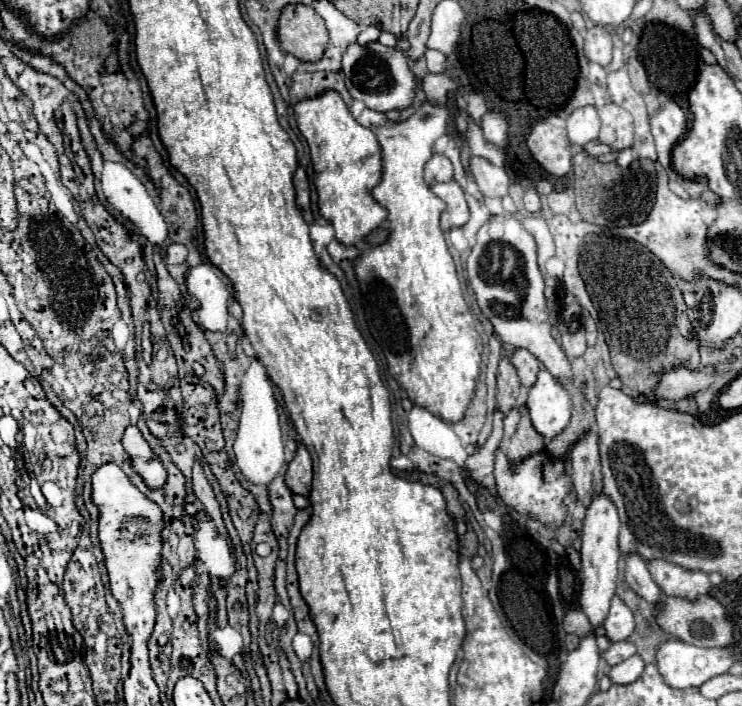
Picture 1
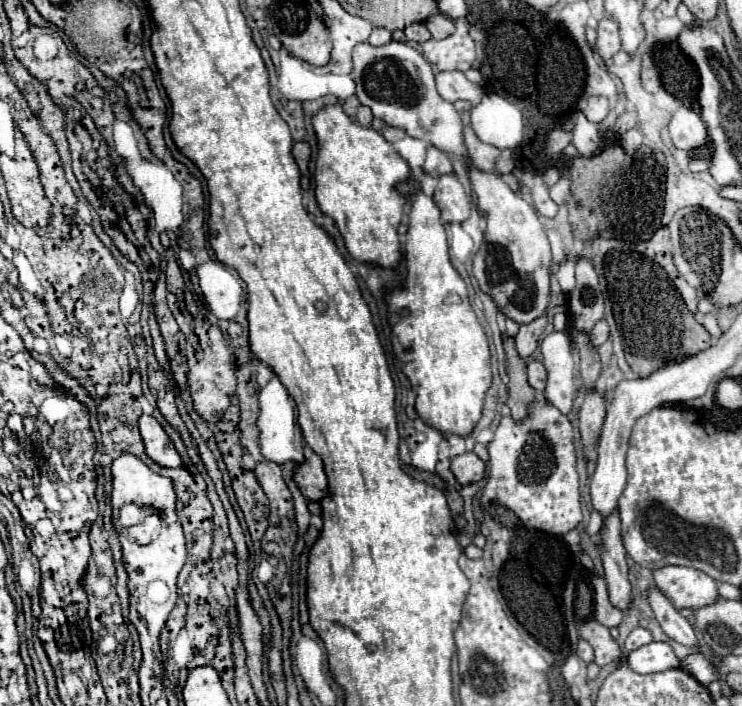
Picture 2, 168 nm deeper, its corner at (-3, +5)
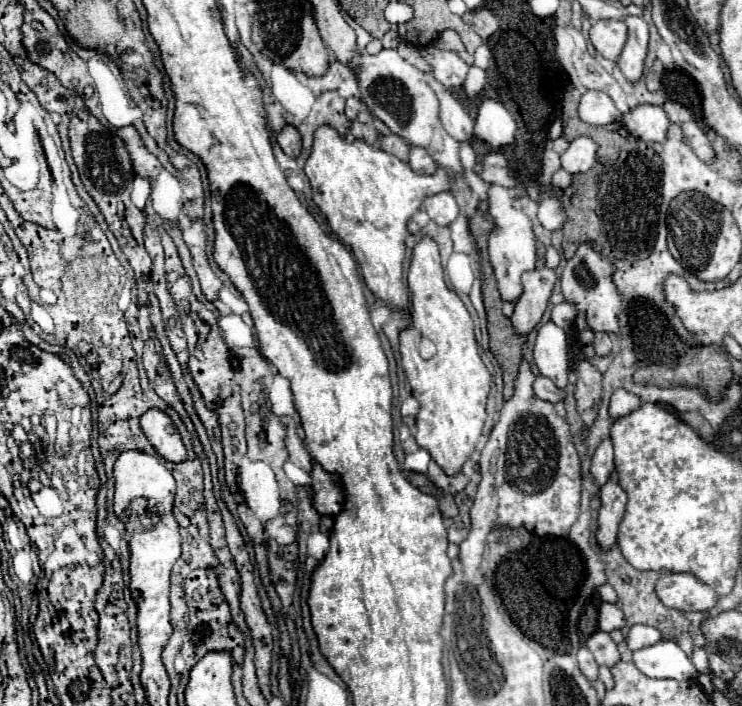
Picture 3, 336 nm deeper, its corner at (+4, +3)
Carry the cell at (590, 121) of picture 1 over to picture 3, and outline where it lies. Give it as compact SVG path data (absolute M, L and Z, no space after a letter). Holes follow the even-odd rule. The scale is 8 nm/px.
M585 91L579 101L579 117L589 125L609 125L621 121L623 115L603 91Z

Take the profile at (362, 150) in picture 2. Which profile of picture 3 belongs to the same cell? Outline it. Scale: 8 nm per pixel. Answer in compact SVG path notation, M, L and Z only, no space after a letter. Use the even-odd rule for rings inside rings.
M321 125L315 131L313 151L305 163L313 189L313 201L327 217L331 231L347 245L361 265L361 275L371 293L389 305L407 309L409 293L403 285L403 259L407 221L431 193L449 191L453 177L441 167L435 175L419 175L407 163L367 145L363 139L347 141L333 127Z

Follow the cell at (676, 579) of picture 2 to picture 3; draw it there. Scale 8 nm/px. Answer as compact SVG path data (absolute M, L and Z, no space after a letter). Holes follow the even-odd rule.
M661 573L655 591L663 605L677 611L709 611L713 607L709 587L689 573Z

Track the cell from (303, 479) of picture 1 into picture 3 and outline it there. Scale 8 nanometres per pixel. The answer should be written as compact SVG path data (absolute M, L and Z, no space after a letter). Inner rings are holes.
M315 460L310 475L313 507L319 509L321 515L337 515L343 507L343 495L337 475L326 472Z

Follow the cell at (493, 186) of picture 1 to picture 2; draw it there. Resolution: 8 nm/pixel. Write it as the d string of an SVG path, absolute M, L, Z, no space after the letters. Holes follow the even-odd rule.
M470 125L464 127L464 139L466 139L468 151L470 151L472 163L474 163L478 169L482 169L482 171L490 171L490 173L492 173L492 171L494 171L494 163L496 163L496 159L498 159L498 155L500 155L500 149L482 143L482 141L476 137L476 133L474 133L474 129L472 129Z

